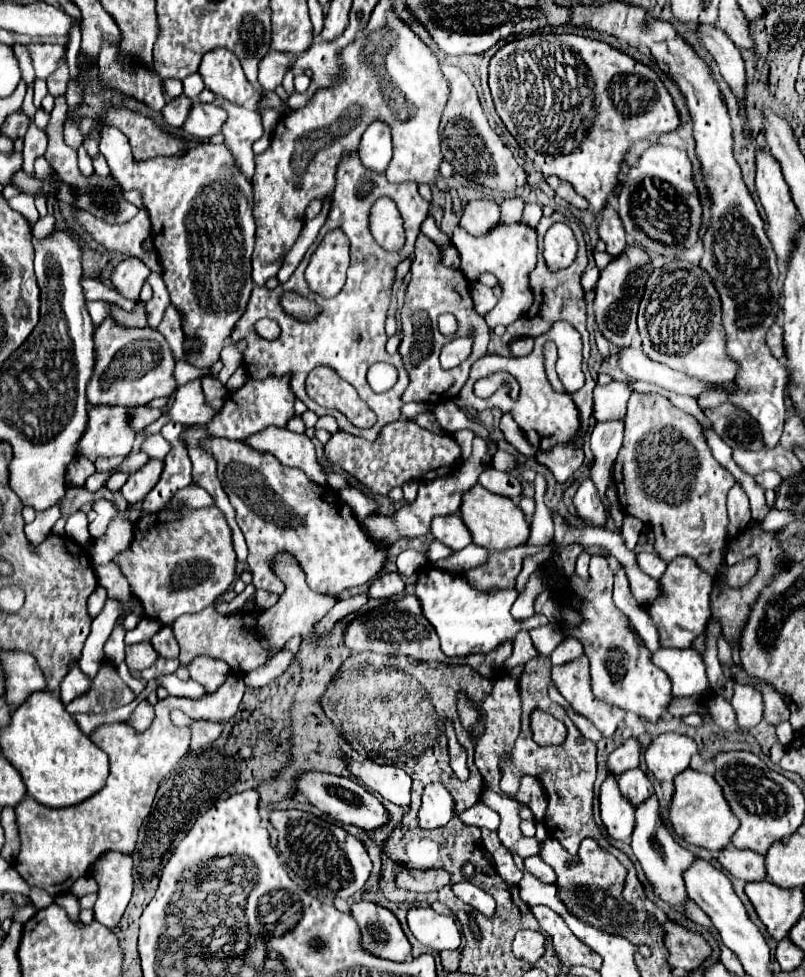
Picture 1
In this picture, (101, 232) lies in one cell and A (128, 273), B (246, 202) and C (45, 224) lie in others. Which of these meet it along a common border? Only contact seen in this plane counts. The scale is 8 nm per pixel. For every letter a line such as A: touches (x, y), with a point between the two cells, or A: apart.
A: touches (141, 261)
B: touches (150, 222)
C: apart

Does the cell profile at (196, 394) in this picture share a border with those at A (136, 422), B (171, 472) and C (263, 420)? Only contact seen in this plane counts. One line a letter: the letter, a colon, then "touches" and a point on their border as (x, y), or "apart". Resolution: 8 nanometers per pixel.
A: touches (152, 422)
B: touches (173, 423)
C: touches (215, 416)

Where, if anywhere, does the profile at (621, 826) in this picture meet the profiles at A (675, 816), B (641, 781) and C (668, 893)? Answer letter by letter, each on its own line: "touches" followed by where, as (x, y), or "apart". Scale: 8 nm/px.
A: apart
B: touches (623, 793)
C: touches (634, 823)

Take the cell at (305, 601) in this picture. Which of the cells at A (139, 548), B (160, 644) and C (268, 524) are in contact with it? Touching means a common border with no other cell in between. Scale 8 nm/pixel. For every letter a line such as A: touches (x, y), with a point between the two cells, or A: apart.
A: touches (191, 612)
B: touches (175, 640)
C: touches (302, 571)

